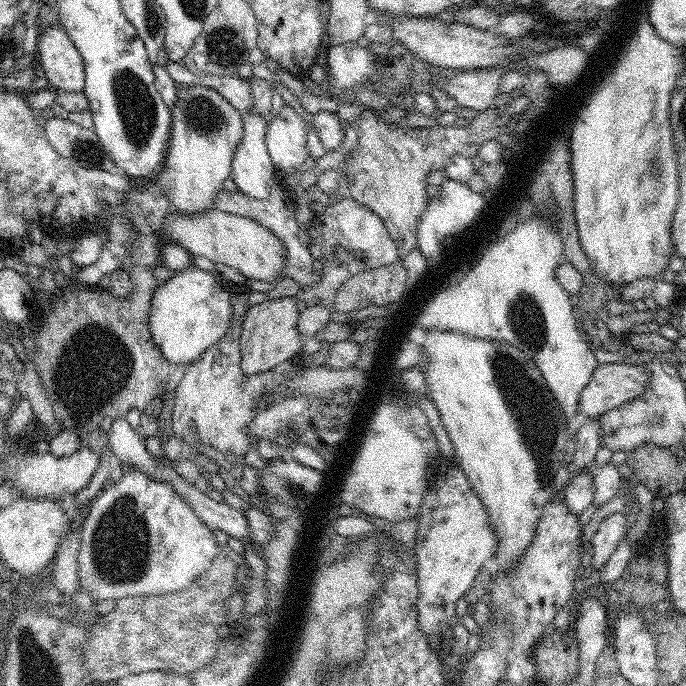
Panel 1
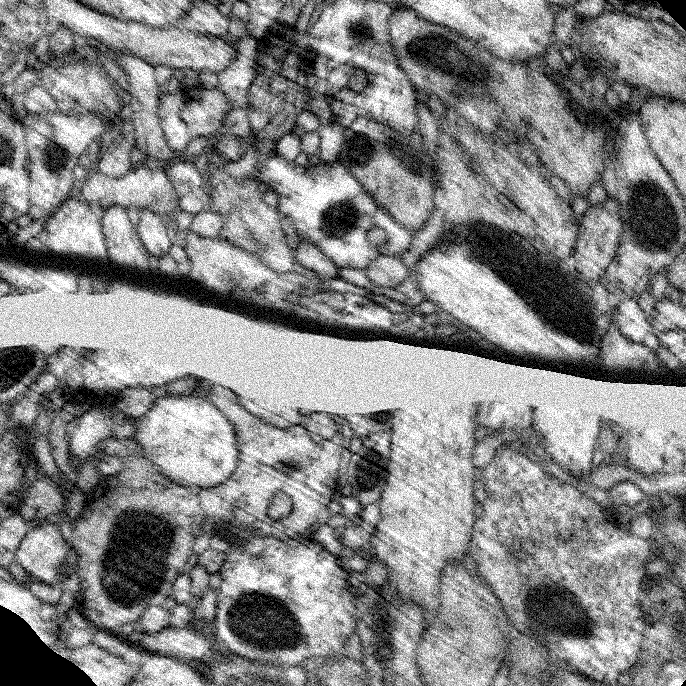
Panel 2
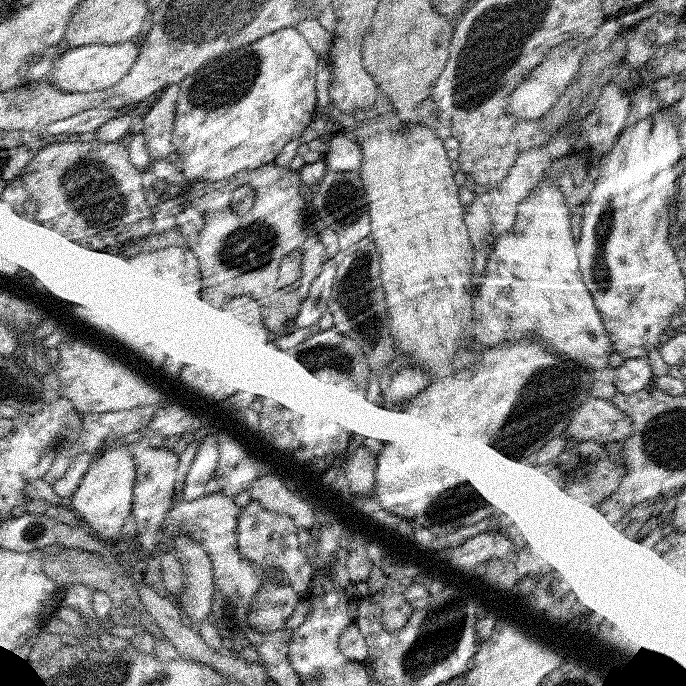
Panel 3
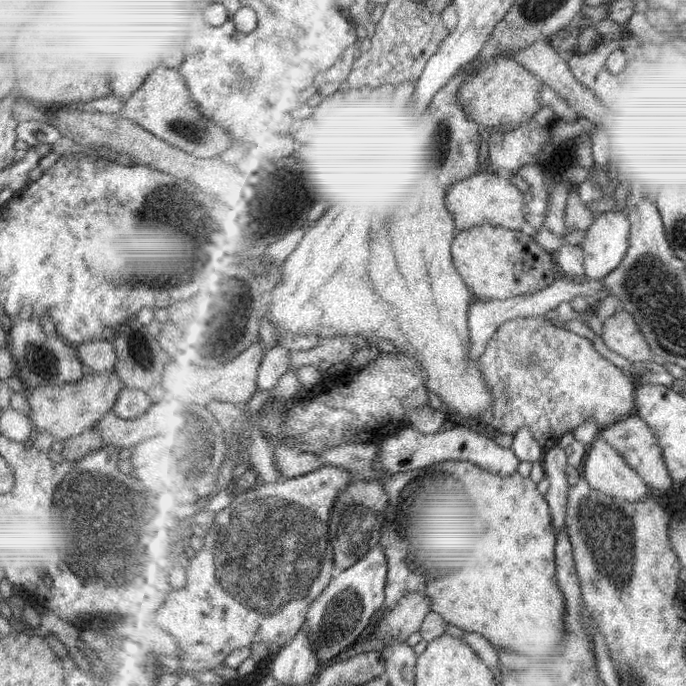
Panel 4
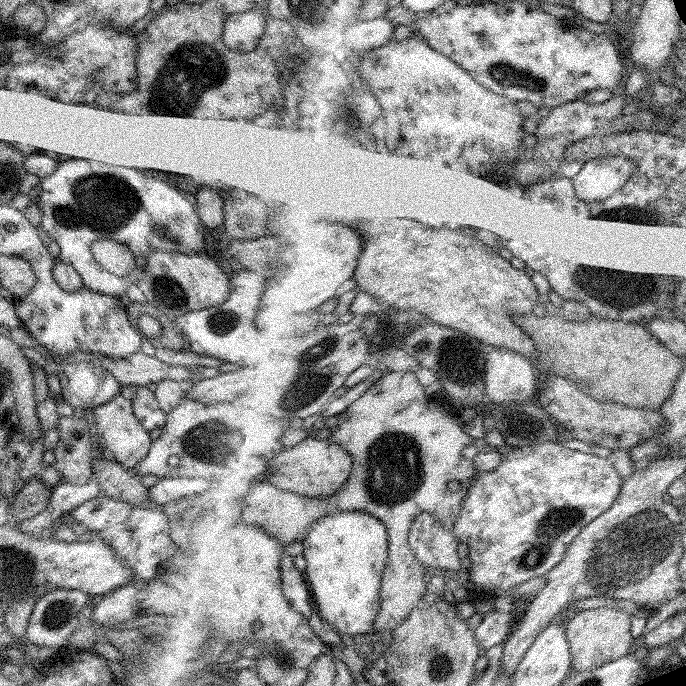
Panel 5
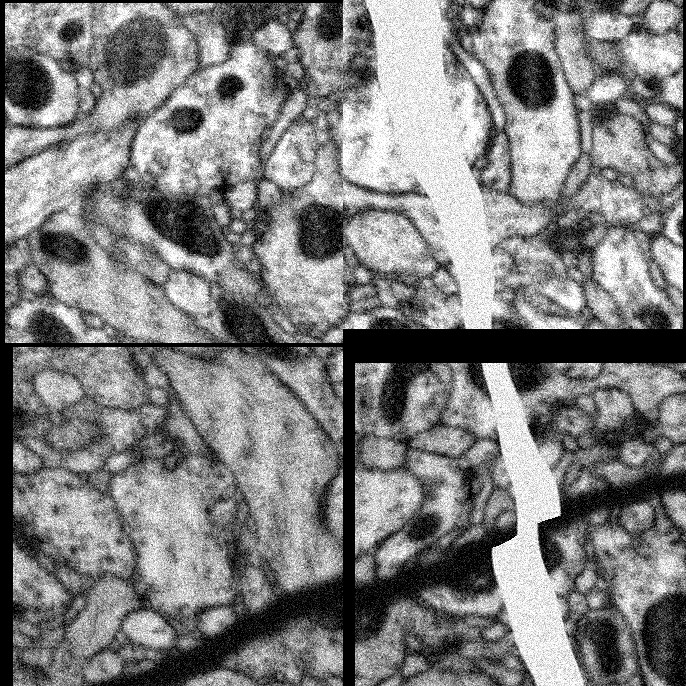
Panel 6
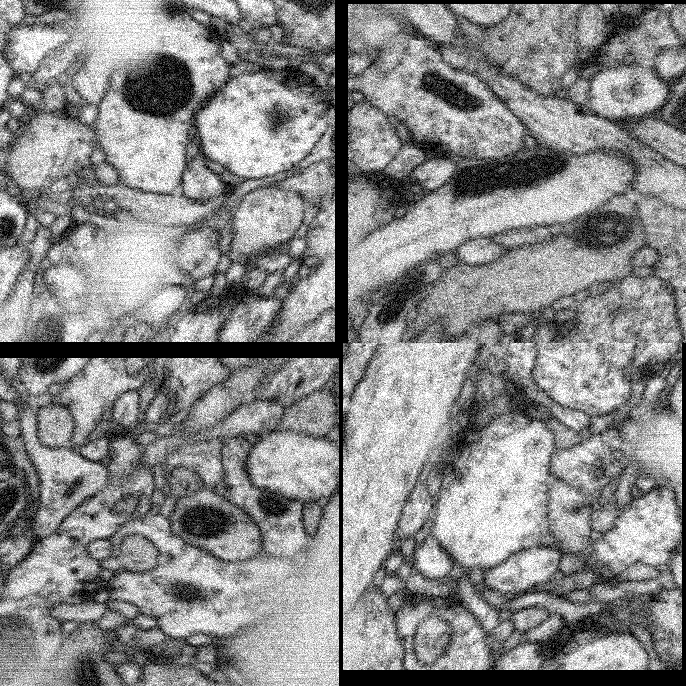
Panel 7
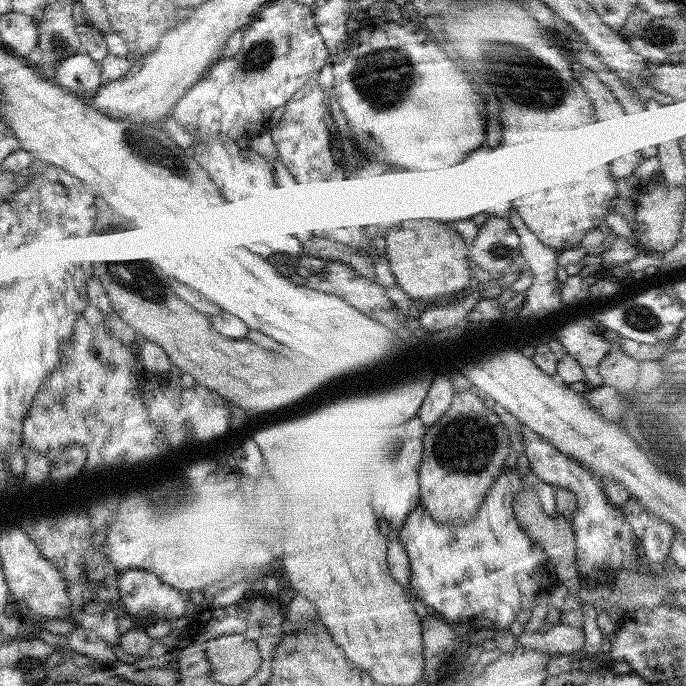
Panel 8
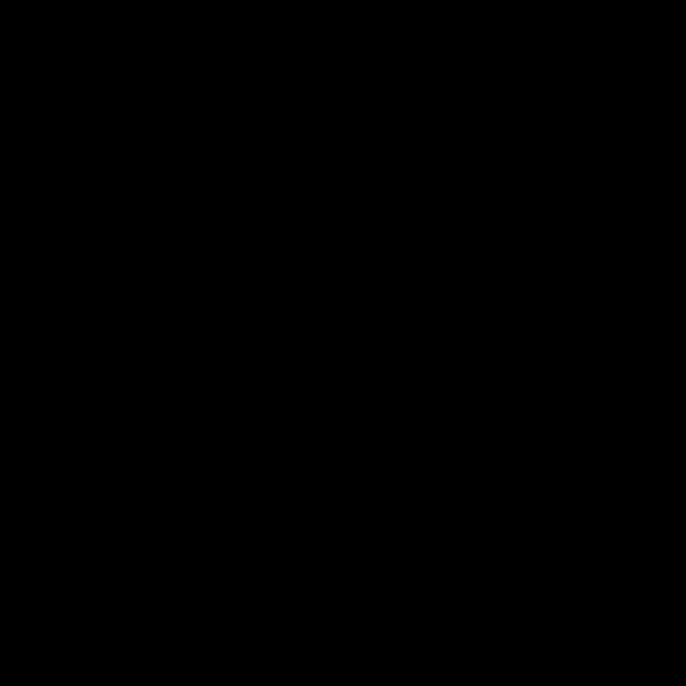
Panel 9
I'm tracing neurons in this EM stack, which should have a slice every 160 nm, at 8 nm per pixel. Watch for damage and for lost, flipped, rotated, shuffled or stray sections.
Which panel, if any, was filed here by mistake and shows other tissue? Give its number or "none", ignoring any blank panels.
4

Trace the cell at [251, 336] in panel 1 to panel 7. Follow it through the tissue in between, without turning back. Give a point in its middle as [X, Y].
[268, 218]

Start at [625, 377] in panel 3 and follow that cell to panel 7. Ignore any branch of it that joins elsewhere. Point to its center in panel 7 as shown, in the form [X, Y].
[428, 558]

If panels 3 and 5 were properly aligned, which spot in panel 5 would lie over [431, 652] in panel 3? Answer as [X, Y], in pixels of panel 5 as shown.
[78, 198]

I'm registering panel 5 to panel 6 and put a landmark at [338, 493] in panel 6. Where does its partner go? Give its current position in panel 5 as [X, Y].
[326, 267]

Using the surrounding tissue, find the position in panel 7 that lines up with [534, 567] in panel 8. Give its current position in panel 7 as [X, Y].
[138, 587]

